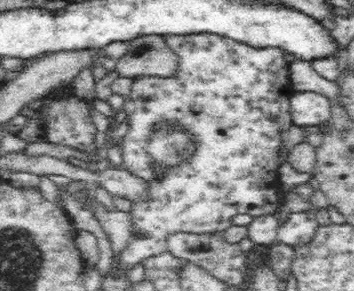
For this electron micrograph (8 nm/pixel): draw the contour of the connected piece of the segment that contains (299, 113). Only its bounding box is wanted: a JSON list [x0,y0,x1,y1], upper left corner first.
[291,92,333,126]

